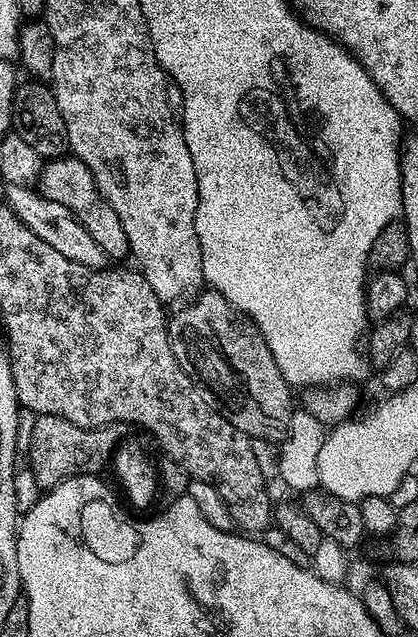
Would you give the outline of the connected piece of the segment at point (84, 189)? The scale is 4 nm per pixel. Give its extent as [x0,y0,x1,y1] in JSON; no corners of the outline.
[38,154,130,262]

